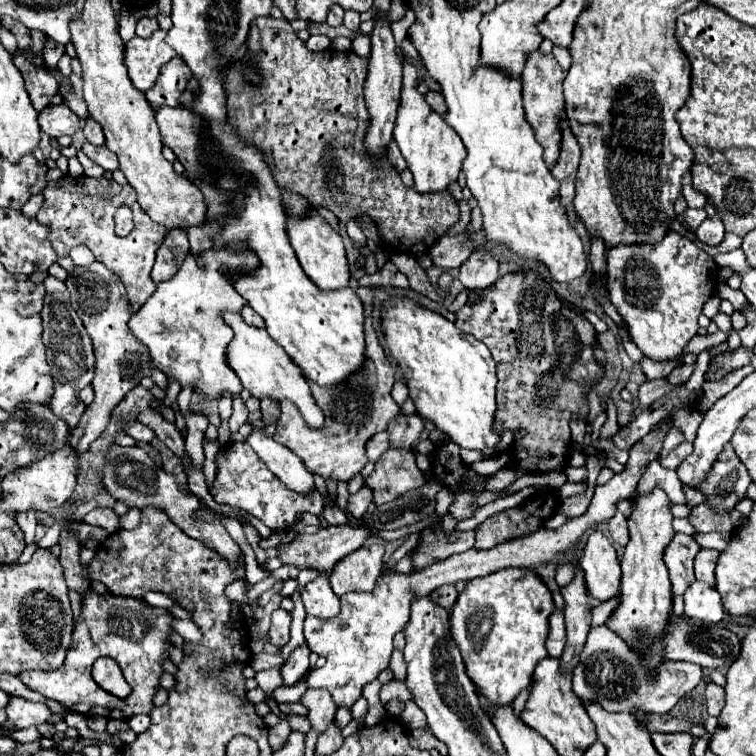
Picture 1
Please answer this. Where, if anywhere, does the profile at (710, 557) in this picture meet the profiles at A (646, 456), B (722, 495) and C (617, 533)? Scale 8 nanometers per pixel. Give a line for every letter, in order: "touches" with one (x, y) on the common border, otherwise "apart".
A: apart
B: apart
C: apart

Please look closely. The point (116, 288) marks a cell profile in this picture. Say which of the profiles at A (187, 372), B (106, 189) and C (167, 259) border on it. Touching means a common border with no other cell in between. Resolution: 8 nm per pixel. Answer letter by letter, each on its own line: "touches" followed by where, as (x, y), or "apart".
A: touches (139, 341)
B: touches (118, 279)
C: apart

